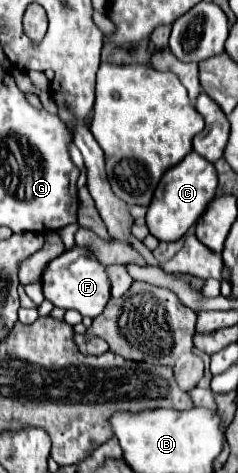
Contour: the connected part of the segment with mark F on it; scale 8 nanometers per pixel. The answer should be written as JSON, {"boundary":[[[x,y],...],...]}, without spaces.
{"boundary":[[[75,245],[73,249],[61,253],[51,261],[43,273],[43,295],[49,299],[55,307],[61,309],[75,309],[83,317],[95,319],[103,313],[105,305],[111,299],[111,281],[107,275],[107,267],[93,257],[93,253],[87,247]]]}

